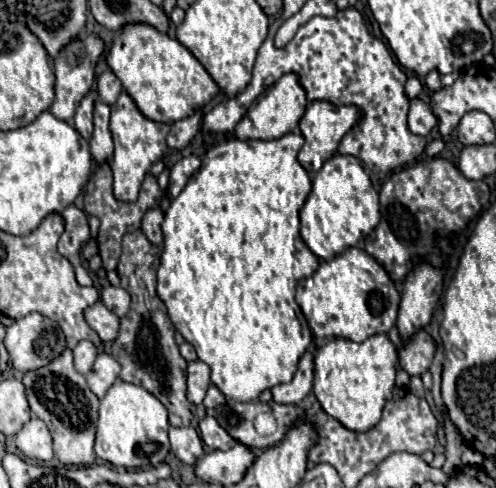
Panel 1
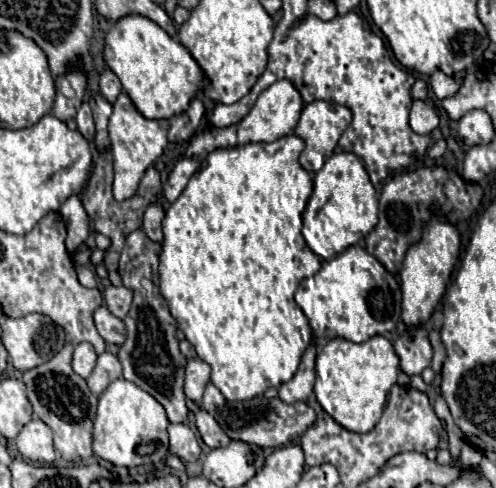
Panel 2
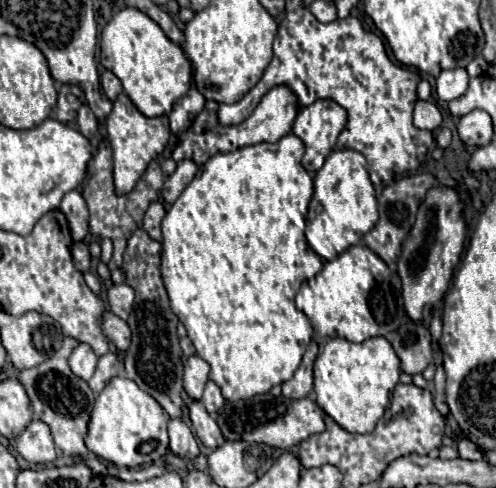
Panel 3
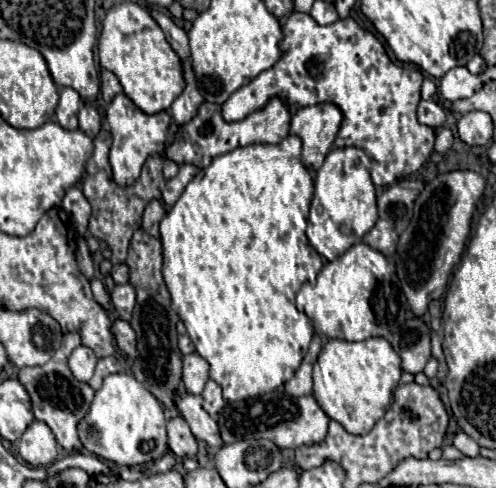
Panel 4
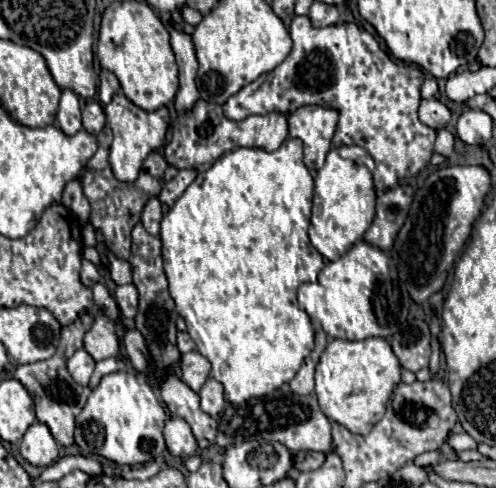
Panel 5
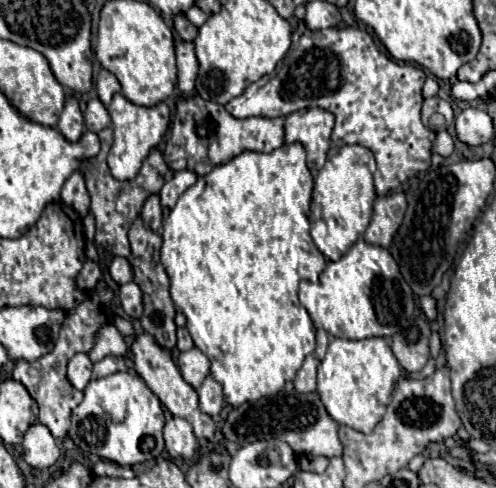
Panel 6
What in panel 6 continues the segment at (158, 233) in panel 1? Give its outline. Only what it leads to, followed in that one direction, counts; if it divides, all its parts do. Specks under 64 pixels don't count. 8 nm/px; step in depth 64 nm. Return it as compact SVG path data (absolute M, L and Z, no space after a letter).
M154 194L146 200L144 208L142 208L142 220L144 224L152 230L152 232L160 232L162 228L162 206L160 206L160 198Z

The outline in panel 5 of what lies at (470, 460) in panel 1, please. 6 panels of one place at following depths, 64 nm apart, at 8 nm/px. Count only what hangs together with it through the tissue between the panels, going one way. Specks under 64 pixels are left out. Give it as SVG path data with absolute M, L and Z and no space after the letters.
M462 432L462 434L452 434L450 436L450 440L448 440L448 444L454 448L454 450L476 450L478 448L478 444L476 444L476 440L472 438L472 436L468 436L466 432Z

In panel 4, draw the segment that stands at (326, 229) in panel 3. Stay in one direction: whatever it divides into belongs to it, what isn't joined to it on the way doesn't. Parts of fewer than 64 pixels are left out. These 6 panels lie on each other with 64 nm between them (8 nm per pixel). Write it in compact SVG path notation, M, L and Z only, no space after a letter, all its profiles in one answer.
M336 148L326 156L322 168L316 172L316 192L310 204L306 236L312 248L326 260L336 260L352 244L360 242L378 220L374 184L360 158L364 158L360 148Z

